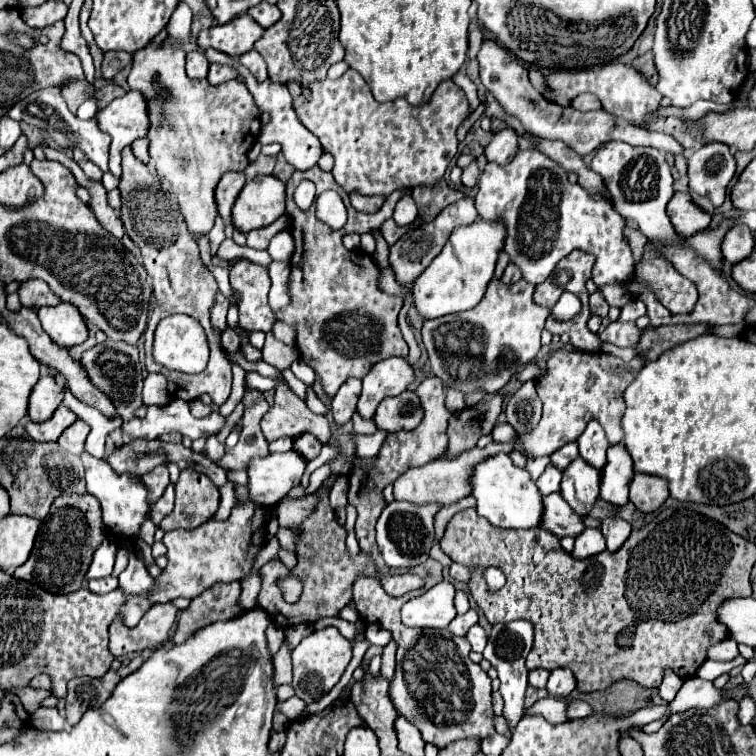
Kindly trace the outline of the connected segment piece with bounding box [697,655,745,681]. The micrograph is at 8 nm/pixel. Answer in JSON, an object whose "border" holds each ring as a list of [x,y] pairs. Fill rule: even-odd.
{"border":[[[739,655],[737,659],[733,659],[733,661],[729,661],[729,663],[715,663],[715,661],[705,661],[703,665],[701,665],[701,669],[697,671],[697,675],[699,677],[703,677],[703,679],[709,679],[709,681],[713,681],[715,677],[719,677],[719,675],[723,675],[723,673],[729,673],[731,669],[735,669],[735,667],[739,667],[739,665],[745,665],[745,659]]]}

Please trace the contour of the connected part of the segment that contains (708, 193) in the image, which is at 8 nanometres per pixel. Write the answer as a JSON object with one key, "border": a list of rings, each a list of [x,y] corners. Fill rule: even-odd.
{"border":[[[707,143],[689,157],[689,189],[711,199],[715,207],[725,201],[725,189],[735,175],[737,163],[727,145]]]}

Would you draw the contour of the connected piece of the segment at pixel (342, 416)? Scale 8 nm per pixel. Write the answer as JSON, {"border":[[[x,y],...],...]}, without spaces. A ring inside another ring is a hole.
{"border":[[[349,377],[341,389],[337,391],[337,395],[331,401],[331,415],[335,425],[345,425],[351,421],[353,413],[355,413],[355,405],[361,393],[361,379]]]}

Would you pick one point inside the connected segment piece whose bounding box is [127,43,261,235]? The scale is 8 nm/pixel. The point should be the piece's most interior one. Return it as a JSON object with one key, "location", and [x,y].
{"location":[198,132]}

